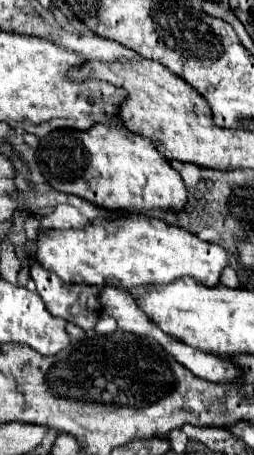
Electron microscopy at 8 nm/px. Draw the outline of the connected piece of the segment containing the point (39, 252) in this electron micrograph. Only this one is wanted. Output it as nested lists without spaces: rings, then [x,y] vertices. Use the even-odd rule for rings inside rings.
[[[129,211],[107,223],[93,221],[81,229],[45,229],[37,237],[29,257],[43,269],[59,275],[65,283],[131,289],[143,285],[167,285],[179,277],[193,277],[205,287],[215,287],[229,261],[229,255],[221,245],[201,241],[181,227],[167,225],[161,219],[137,211]]]

